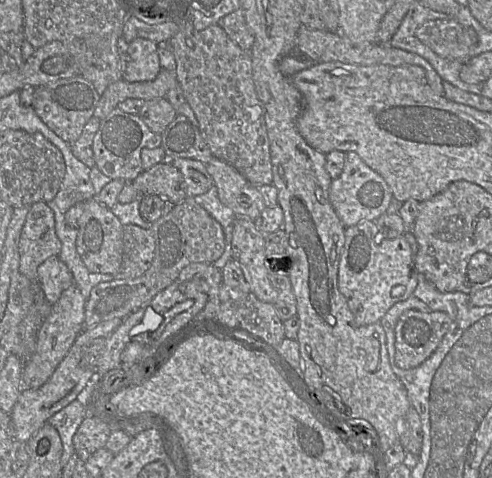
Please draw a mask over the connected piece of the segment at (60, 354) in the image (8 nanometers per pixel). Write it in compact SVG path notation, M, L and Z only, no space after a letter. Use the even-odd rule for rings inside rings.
M76 285L63 291L59 300L51 306L51 312L39 329L34 353L25 360L22 372L24 389L37 389L45 384L72 347L83 330L86 300Z

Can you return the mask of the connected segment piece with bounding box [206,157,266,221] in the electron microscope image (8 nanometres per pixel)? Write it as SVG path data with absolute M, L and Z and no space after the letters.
M216 157L206 164L206 169L217 187L220 201L232 209L236 216L255 221L266 207L258 187L234 167Z

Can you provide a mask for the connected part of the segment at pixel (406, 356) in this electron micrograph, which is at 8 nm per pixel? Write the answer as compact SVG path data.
M407 310L395 326L395 363L404 370L418 367L437 349L451 319L445 312Z

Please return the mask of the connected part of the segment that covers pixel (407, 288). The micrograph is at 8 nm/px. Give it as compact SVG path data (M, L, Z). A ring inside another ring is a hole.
M361 221L345 228L344 246L338 267L338 290L346 298L348 307L359 325L379 323L386 312L397 302L413 295L419 280L411 247L405 237L387 238L374 221Z

